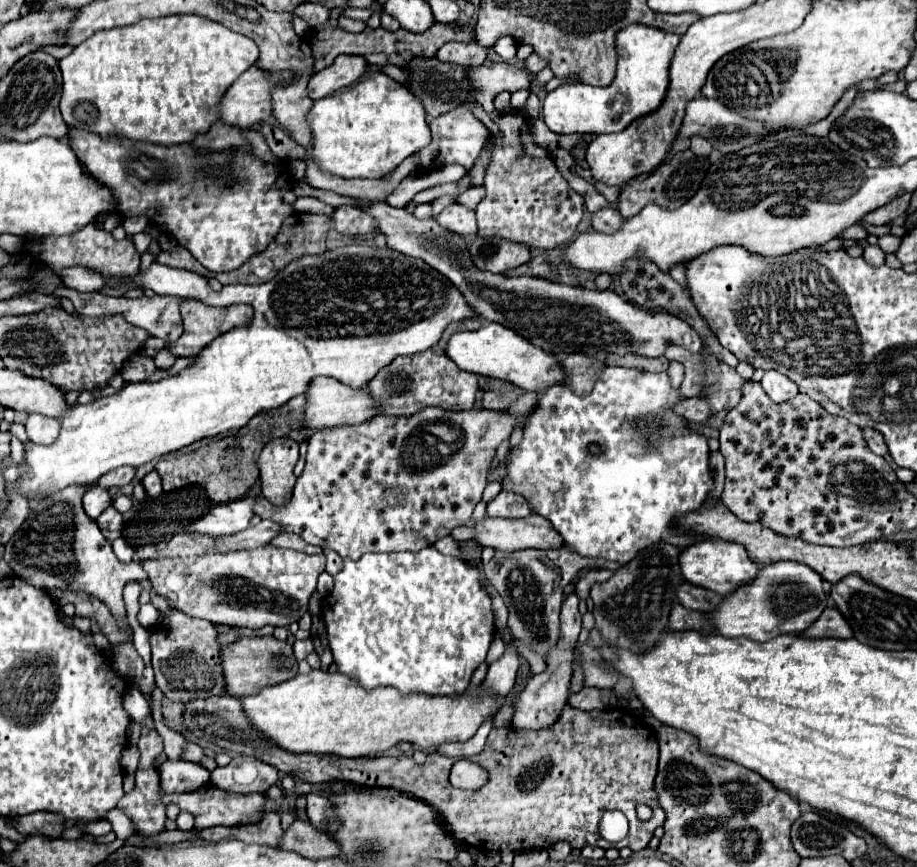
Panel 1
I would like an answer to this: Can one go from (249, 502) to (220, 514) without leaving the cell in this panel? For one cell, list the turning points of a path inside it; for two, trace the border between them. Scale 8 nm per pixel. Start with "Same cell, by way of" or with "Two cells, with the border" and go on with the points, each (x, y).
Same cell, by way of (231, 517)

